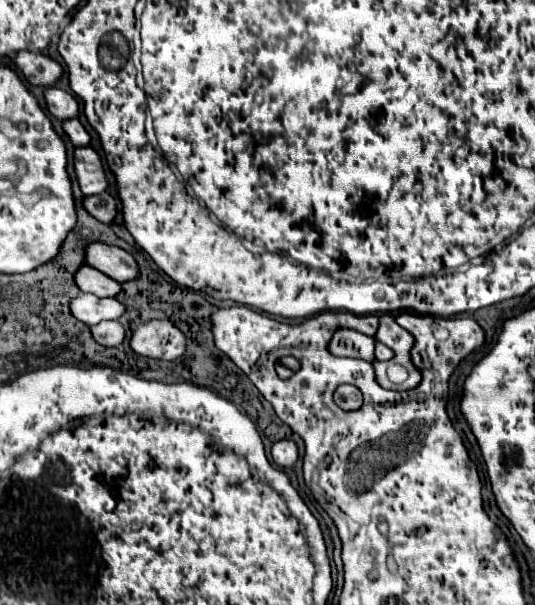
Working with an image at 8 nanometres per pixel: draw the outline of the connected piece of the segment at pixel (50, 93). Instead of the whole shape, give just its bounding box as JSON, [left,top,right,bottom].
[44,87,78,121]

